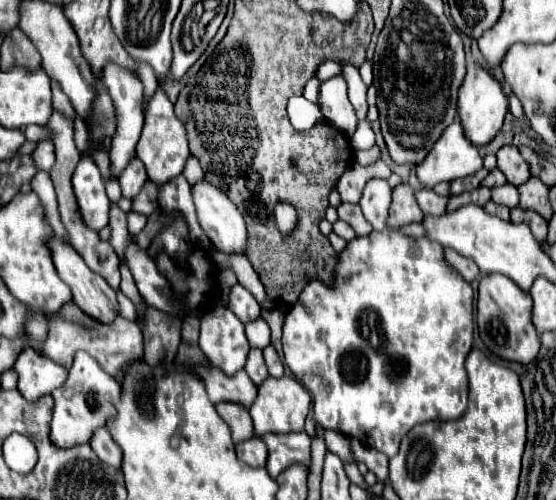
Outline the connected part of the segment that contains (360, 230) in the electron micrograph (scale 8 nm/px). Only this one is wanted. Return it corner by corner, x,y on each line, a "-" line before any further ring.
343,202
343,204
337,208
337,214
339,214
341,220
349,222
351,228
355,228
357,236
369,234
369,232
373,230
373,228
367,224
367,220
365,220
365,216
361,214
361,208
359,208
357,204
345,204
345,202

